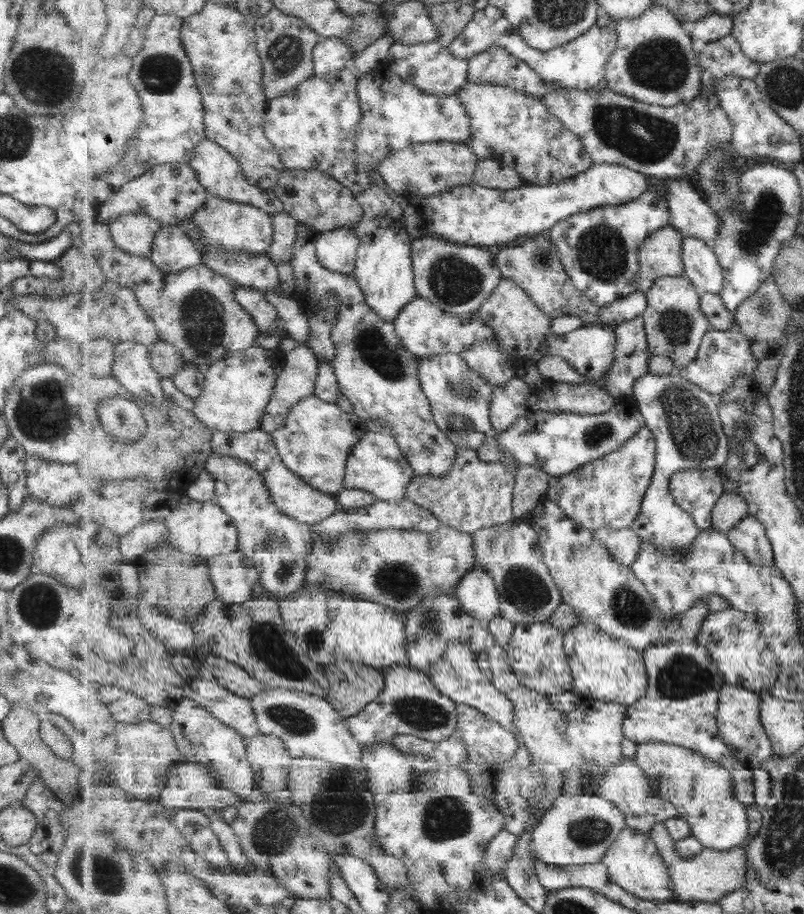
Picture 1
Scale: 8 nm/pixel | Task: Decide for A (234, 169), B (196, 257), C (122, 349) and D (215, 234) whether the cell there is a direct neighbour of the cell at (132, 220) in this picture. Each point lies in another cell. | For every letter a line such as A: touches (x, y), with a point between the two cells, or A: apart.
A: apart
B: touches (154, 242)
C: apart
D: apart

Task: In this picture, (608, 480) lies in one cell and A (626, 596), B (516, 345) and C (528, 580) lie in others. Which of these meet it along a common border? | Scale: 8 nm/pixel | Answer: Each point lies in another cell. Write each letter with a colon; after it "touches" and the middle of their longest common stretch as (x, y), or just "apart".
A: touches (567, 516)
B: apart
C: apart

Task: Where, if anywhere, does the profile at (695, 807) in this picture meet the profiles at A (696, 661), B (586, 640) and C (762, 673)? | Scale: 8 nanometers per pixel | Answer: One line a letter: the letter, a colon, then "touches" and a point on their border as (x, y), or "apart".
A: touches (704, 757)
B: apart
C: apart

